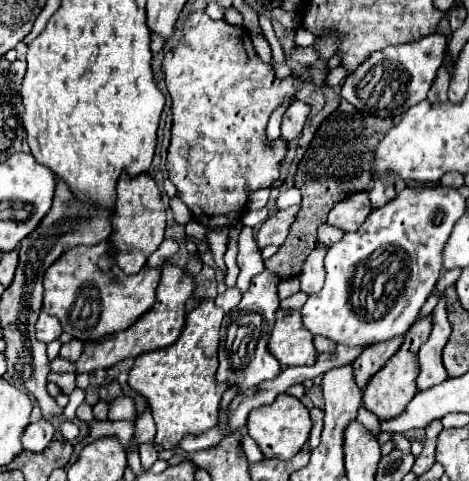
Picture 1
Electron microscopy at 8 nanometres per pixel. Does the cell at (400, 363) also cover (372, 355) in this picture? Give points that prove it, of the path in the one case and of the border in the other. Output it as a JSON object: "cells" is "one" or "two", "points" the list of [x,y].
{"cells":"two","points":[[362,391],[365,389],[367,382],[399,350],[404,342],[405,335]]}

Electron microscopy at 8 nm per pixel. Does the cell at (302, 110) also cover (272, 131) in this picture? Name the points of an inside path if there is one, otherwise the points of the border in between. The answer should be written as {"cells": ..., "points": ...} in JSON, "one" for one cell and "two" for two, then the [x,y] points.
{"cells":"two","points":[[280,139],[280,127],[282,117],[284,111],[288,108],[288,105],[291,104],[292,100]]}

